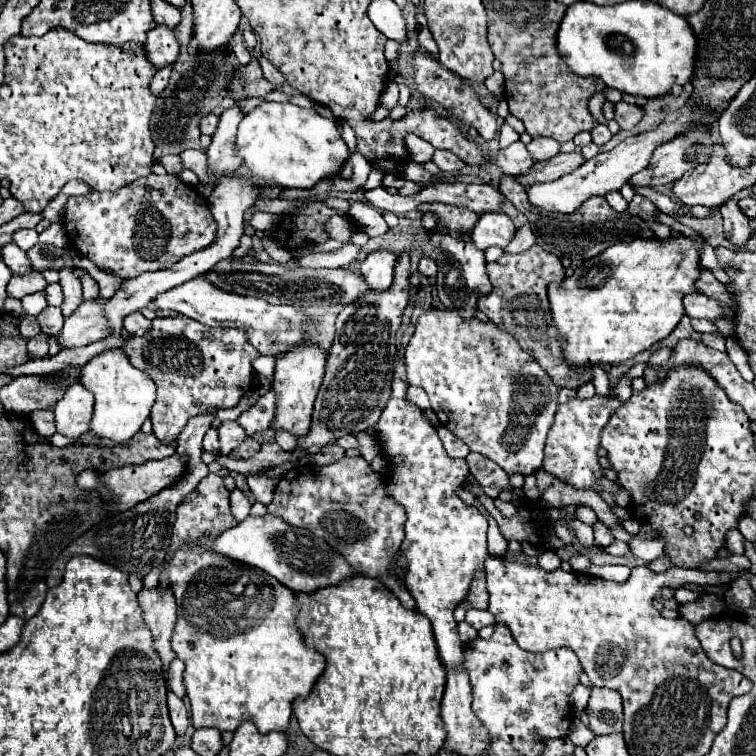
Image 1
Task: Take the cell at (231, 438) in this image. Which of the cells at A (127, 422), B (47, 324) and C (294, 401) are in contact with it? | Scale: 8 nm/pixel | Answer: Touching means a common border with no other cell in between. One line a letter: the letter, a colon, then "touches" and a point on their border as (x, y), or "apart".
A: apart
B: apart
C: apart

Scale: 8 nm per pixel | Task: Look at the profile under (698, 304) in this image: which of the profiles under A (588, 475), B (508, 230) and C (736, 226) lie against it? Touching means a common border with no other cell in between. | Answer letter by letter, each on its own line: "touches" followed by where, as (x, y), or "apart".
A: apart
B: apart
C: apart

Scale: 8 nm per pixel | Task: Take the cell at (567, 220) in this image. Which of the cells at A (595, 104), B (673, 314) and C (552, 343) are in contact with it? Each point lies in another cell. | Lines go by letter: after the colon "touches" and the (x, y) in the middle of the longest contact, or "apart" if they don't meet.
A: apart
B: touches (619, 242)
C: touches (546, 250)

